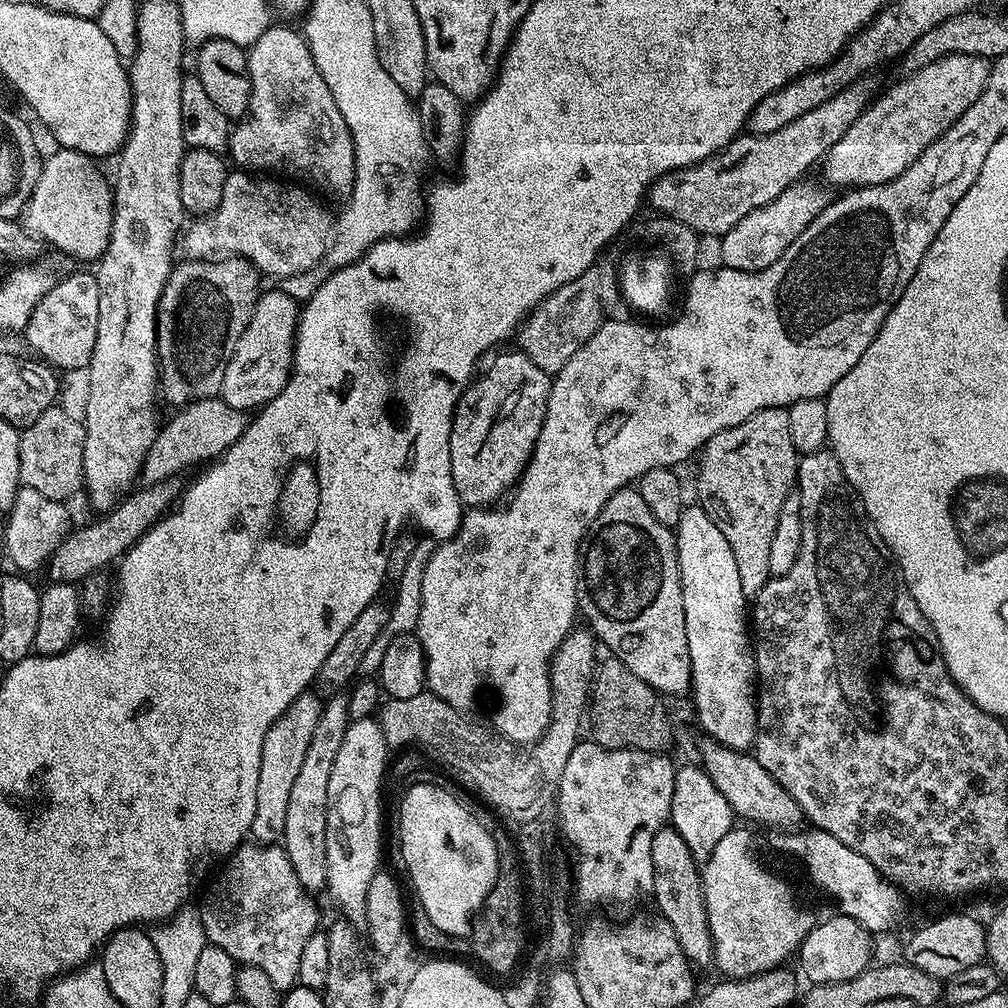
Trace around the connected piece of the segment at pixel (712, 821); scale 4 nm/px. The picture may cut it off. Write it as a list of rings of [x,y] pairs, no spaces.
[[[681,763],[676,769],[670,824],[682,836],[686,846],[692,851],[693,858],[697,862],[703,862],[710,858],[718,841],[734,827],[734,813],[730,802],[722,798],[722,790],[718,790],[718,786],[710,782],[703,767],[693,764]]]

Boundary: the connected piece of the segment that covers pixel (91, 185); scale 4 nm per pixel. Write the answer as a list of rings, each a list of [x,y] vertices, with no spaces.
[[[73,148],[55,149],[53,156],[45,155],[40,165],[38,182],[34,182],[34,190],[26,202],[22,213],[22,227],[45,244],[53,244],[61,248],[68,256],[76,260],[99,261],[104,255],[106,246],[110,242],[112,229],[112,190],[113,185],[96,169],[97,161],[84,152]]]

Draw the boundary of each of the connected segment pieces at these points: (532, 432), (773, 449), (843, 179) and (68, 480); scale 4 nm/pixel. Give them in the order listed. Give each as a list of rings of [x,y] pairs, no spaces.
[[[513,351],[502,353],[484,373],[481,371],[473,379],[460,395],[456,413],[452,415],[450,474],[454,478],[454,490],[458,490],[458,498],[464,506],[492,506],[505,494],[511,493],[532,457],[536,439],[542,430],[548,396],[552,392],[552,380],[525,352]]]
[[[787,408],[758,410],[750,418],[746,418],[746,422],[714,434],[704,443],[699,460],[700,469],[696,472],[699,507],[704,508],[706,514],[710,514],[714,526],[718,526],[726,542],[730,542],[734,562],[738,565],[738,582],[742,582],[742,594],[746,598],[754,598],[770,578],[770,545],[774,539],[774,530],[778,526],[782,502],[786,502],[786,494],[796,488],[798,453],[794,442],[790,442]]]
[[[955,52],[953,56],[941,56],[939,60],[922,66],[917,72],[905,75],[902,78],[905,80],[898,81],[889,90],[888,96],[877,95],[846,130],[846,134],[843,134],[833,148],[825,153],[822,159],[825,176],[823,179],[829,185],[837,184],[840,190],[851,190],[878,186],[898,178],[898,174],[905,172],[926,150],[926,146],[930,146],[959,116],[970,110],[974,98],[978,98],[978,94],[982,94],[986,86],[989,67],[987,59],[964,56],[960,52]]]
[[[53,406],[42,410],[35,422],[23,429],[20,434],[20,482],[23,487],[38,490],[38,494],[46,494],[46,498],[54,498],[61,502],[68,499],[84,486],[84,443],[86,434],[79,415],[71,416],[61,406]]]

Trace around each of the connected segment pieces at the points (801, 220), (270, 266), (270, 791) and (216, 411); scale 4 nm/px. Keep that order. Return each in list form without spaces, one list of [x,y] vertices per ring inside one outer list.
[[[801,178],[796,183],[791,184],[774,202],[762,206],[758,210],[750,210],[738,226],[734,226],[729,232],[719,237],[720,261],[719,263],[726,268],[734,270],[746,270],[747,272],[757,272],[782,258],[786,254],[786,246],[822,214],[822,210],[830,202],[829,189],[823,183],[815,184],[811,178]]]
[[[248,170],[229,171],[226,186],[222,190],[222,202],[218,202],[213,212],[193,219],[191,221],[193,224],[189,223],[183,229],[182,248],[184,244],[185,252],[183,255],[193,260],[243,256],[265,277],[287,278],[300,272],[313,271],[324,259],[334,227],[333,213],[328,213],[315,198],[317,199],[307,187],[296,182],[285,182],[283,179],[269,178],[264,174],[253,174]]]
[[[306,690],[274,721],[270,730],[266,730],[266,742],[262,742],[262,766],[258,770],[258,794],[254,798],[254,822],[250,833],[251,839],[257,844],[275,845],[283,837],[286,826],[286,806],[290,806],[290,790],[302,767],[306,749],[310,747],[310,738],[318,727],[321,707],[322,700],[319,700],[312,690]]]
[[[220,397],[193,400],[183,405],[165,425],[157,429],[154,443],[147,451],[141,468],[141,481],[144,484],[165,480],[179,475],[184,466],[190,466],[200,460],[209,461],[219,457],[245,430],[248,418],[239,408],[234,408]]]

